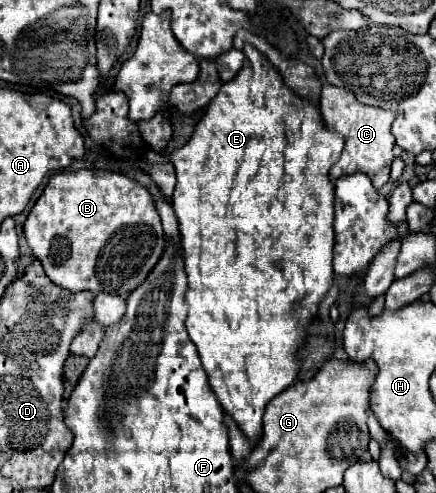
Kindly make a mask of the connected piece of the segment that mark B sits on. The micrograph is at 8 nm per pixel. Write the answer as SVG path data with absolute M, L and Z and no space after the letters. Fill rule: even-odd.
M102 171L56 173L34 203L24 235L46 275L68 291L130 295L160 261L166 237L152 195L138 181Z

